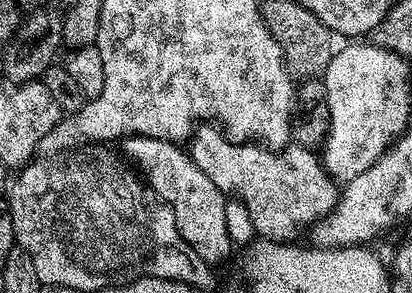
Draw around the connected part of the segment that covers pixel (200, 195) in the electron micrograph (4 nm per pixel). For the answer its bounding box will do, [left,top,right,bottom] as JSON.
[121,134,233,268]

